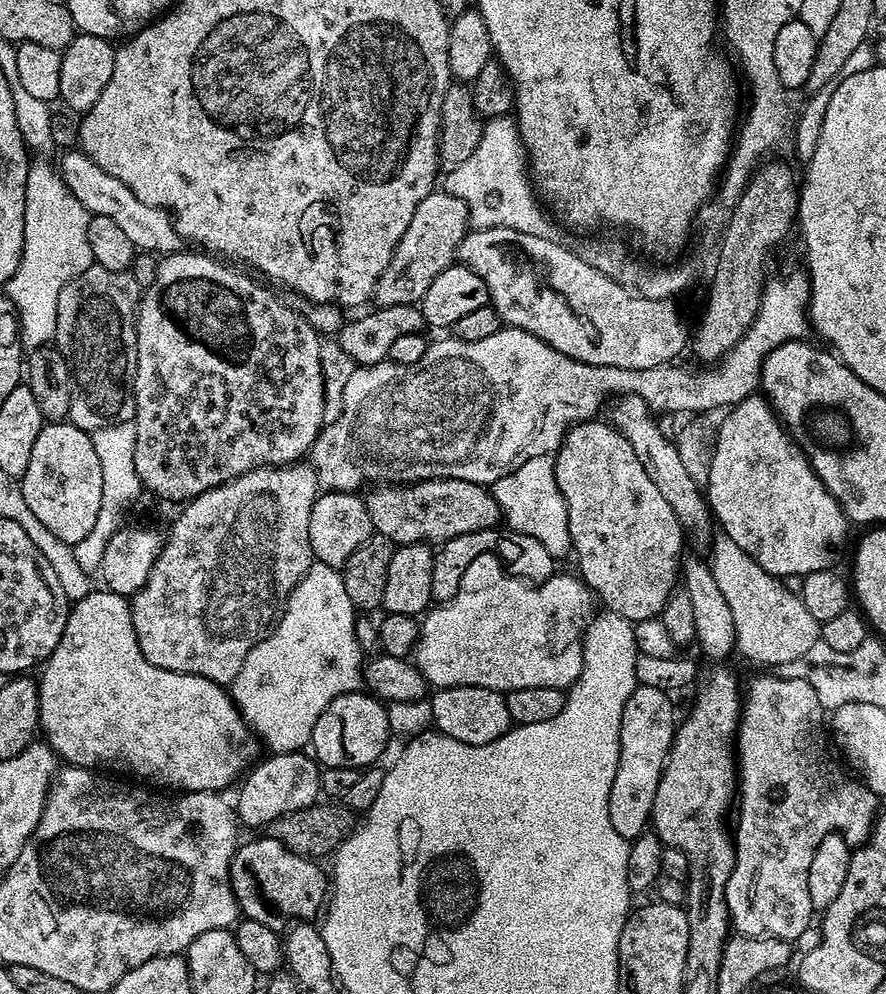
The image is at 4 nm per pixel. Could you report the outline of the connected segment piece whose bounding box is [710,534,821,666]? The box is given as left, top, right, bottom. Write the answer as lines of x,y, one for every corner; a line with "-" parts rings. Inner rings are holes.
720,534
711,541
712,558
710,567
718,590
726,597
730,614
734,616
737,653
741,652
748,660
756,664
775,666
784,662
793,662
809,650
820,639
820,626
817,620
802,606
799,596
790,594
783,586
781,577
772,576
738,542

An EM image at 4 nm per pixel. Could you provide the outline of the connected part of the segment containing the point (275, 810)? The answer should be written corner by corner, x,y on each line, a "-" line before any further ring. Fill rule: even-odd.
307,751
277,752
265,757
265,760
261,759
238,784
240,793
237,794
236,800
234,799
234,811
237,821
243,827
245,824
248,828
267,829
278,818
294,810
308,808
317,803
322,796
320,790
322,768

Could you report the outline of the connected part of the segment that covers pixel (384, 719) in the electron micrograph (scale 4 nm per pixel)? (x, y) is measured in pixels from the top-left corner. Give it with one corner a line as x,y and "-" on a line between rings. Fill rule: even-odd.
364,690
347,692
334,698
334,702
326,706
318,722
314,722
310,748
315,759
324,768
363,770
379,761
376,759
383,754
384,747
388,744
388,736
392,735
393,730
388,721
388,710
383,699

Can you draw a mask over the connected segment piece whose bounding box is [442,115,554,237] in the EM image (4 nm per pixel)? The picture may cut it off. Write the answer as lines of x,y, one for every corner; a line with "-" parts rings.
511,115
493,116
485,119
483,126
482,138
478,138
474,154
470,154
462,166
443,177
443,191
466,202
468,223
473,229
513,228
522,234
551,237
554,220
538,199
530,179
524,143
520,141
515,119

